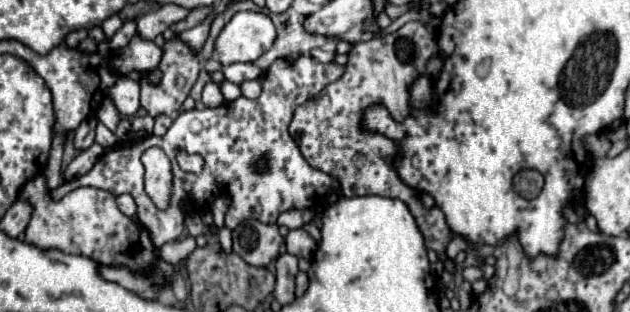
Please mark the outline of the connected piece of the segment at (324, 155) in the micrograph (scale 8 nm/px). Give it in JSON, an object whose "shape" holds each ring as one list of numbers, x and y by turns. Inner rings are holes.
{"shape":[[405,24,389,38,375,38,367,44,355,44,349,52,345,74,337,82,325,86,325,90,321,90,317,98,311,98,295,110,289,124,289,134,299,144,301,154,313,168,319,168,341,180,343,196,377,194,387,198,401,198,413,212,419,230,425,236,427,248,435,250,445,264,445,270,453,274,455,264,447,258,445,248,455,234,449,230,445,214,439,210,439,206,425,208,421,204,419,190,407,186,399,178,393,166,399,156,399,144,379,132,365,130,361,124,363,112,375,104,385,106,393,120,403,122,411,114,409,88,417,80,417,76,425,74,427,62,437,52,437,38,429,30,425,30,423,24]]}

